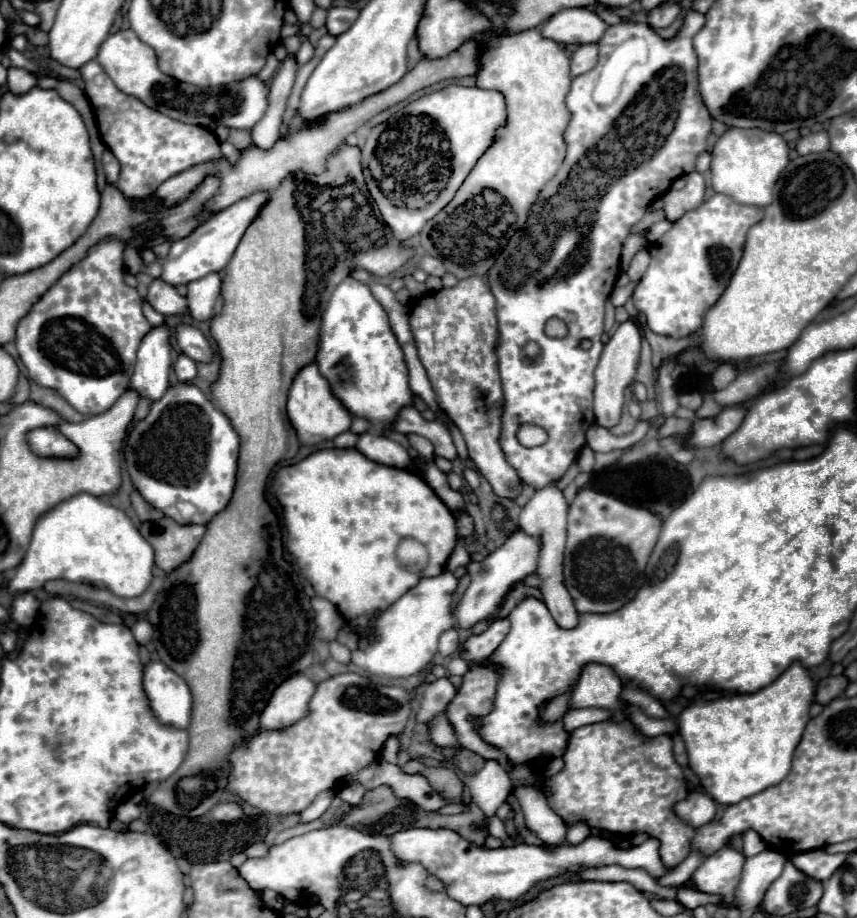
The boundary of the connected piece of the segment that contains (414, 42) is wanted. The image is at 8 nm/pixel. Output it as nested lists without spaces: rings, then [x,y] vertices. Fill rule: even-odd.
[[[416,35],[413,36],[408,45],[407,55],[407,70],[409,71],[415,67],[415,64],[417,64],[417,62],[419,61],[421,55],[418,48],[418,37]]]

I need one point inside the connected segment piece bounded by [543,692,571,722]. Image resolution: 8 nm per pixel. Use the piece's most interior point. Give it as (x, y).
(560, 705)

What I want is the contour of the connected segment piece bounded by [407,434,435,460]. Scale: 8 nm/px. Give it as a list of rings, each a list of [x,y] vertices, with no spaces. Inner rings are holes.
[[[407,434],[407,440],[409,440],[409,444],[419,452],[421,458],[425,458],[425,460],[433,460],[433,458],[435,458],[435,454],[433,454],[433,444],[431,444],[427,438],[423,438],[423,436],[419,436],[419,434]]]

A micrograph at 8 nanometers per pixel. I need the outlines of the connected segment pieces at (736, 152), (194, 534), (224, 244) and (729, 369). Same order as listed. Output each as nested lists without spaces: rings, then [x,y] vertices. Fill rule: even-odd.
[[[727,130],[713,148],[711,162],[711,186],[747,206],[769,206],[773,200],[773,186],[785,166],[789,164],[789,146],[779,134],[765,130]]]
[[[161,518],[159,522],[143,522],[139,526],[141,536],[155,550],[155,564],[173,572],[183,562],[187,562],[205,534],[205,526],[199,524],[177,524],[173,518]]]
[[[265,192],[253,194],[241,202],[235,202],[227,210],[221,210],[211,218],[207,218],[189,236],[171,242],[167,256],[161,260],[163,272],[159,278],[171,286],[179,286],[179,284],[189,284],[193,280],[199,280],[211,272],[221,272],[227,266],[229,258],[233,256],[233,246],[237,246],[237,242],[241,240],[245,226],[249,226],[249,218],[257,214],[257,206],[261,206],[261,198],[265,198]]]
[[[719,366],[713,374],[711,374],[711,384],[715,390],[721,390],[725,388],[729,382],[733,382],[733,378],[737,376],[735,368],[733,366]]]

